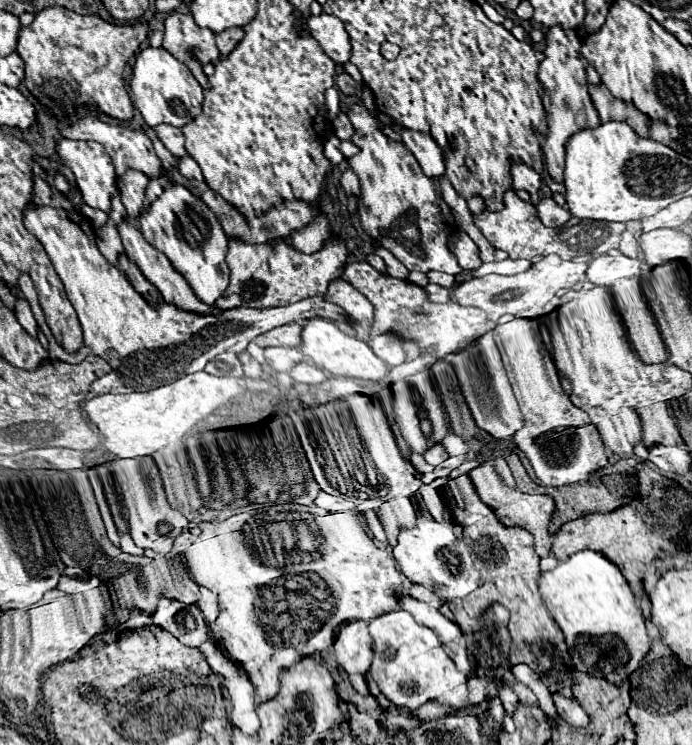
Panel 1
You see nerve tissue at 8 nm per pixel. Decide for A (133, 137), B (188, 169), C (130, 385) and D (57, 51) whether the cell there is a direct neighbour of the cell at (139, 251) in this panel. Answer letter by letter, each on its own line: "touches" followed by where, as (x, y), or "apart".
A: apart
B: apart
C: touches (190, 312)
D: apart

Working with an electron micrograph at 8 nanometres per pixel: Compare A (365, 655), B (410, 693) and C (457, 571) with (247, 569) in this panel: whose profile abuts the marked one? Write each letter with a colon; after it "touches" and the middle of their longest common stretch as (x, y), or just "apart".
A: touches (346, 623)
B: touches (383, 614)
C: touches (398, 567)

